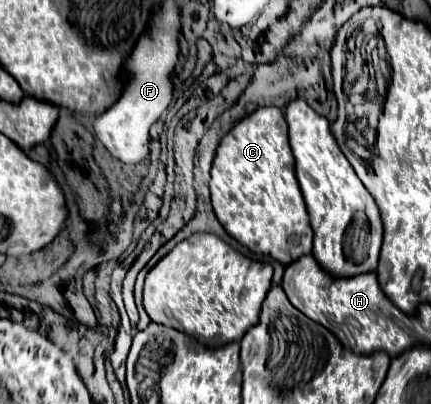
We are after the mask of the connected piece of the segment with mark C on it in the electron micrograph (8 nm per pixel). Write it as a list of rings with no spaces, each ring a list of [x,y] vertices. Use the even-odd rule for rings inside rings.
[[[256,109],[222,139],[212,165],[210,199],[226,233],[252,253],[270,255],[282,265],[312,253],[310,217],[294,171],[288,125],[280,109]]]

